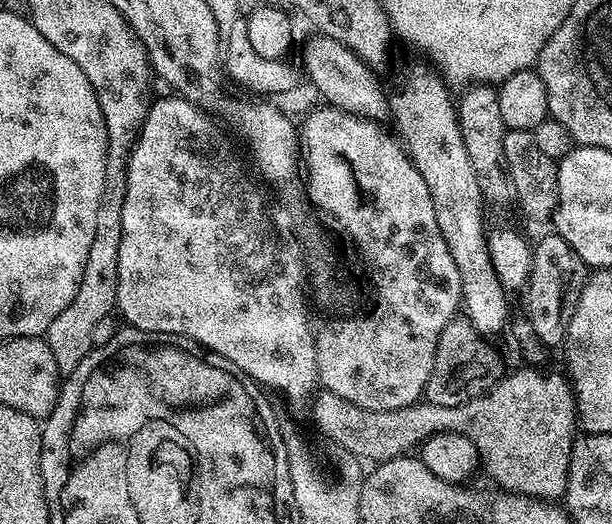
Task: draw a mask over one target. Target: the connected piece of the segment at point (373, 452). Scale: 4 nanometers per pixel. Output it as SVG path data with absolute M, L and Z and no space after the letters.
M532 366L522 368L524 369L521 372L509 371L490 391L483 392L478 398L466 402L463 406L438 406L417 402L410 406L402 406L398 410L356 412L356 448L348 452L364 462L393 460L395 456L411 453L435 432L457 432L474 442L474 446L480 452L483 471L488 471L496 483L493 485L509 492L519 492L537 498L563 497L568 487L570 450L573 440L578 435L576 397L571 383L561 373L561 377L556 372L547 376L542 372L544 370L537 370Z

